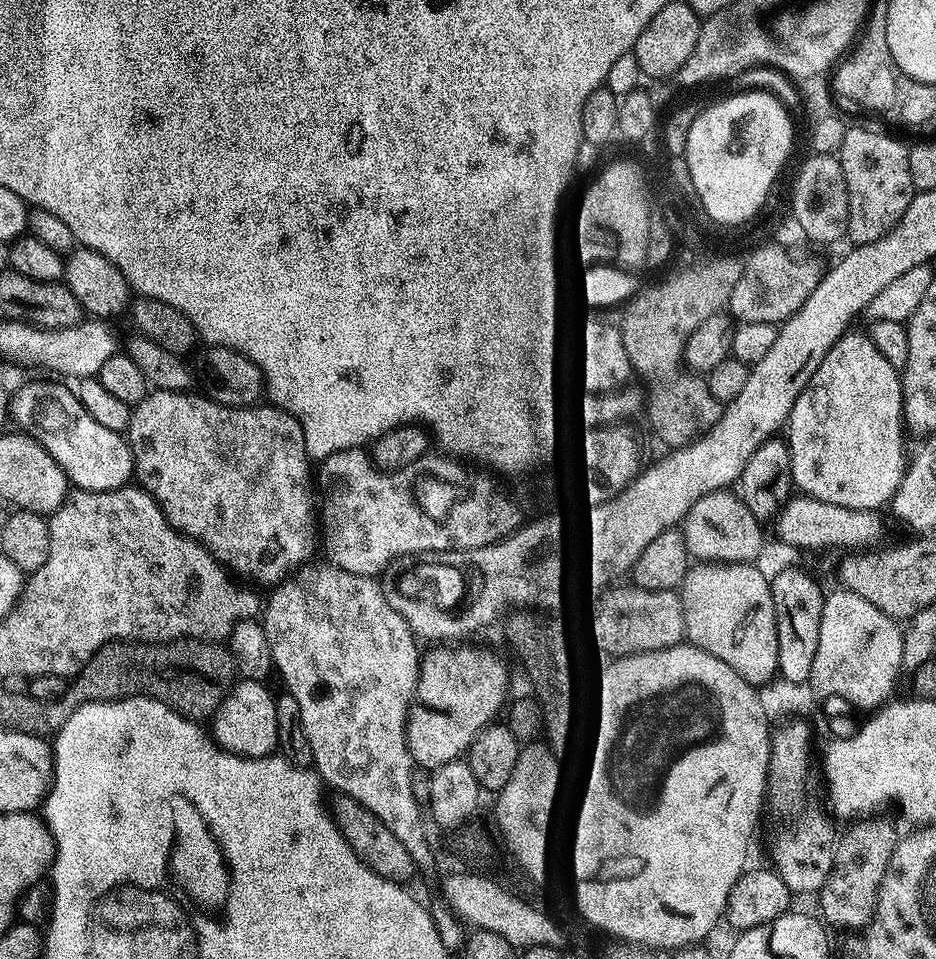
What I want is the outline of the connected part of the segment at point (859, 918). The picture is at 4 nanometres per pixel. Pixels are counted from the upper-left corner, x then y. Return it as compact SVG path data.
M876 818L857 819L853 823L856 825L836 841L832 869L818 893L821 912L819 915L823 923L833 929L863 929L876 912L878 890L882 886L886 866L896 849L898 835L896 836L896 828L890 821L872 819Z

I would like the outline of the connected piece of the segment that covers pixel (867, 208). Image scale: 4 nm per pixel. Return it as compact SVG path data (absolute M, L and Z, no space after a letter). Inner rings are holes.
M849 127L838 151L849 190L847 239L853 245L874 242L895 227L910 206L914 189L910 178L908 148L884 132Z

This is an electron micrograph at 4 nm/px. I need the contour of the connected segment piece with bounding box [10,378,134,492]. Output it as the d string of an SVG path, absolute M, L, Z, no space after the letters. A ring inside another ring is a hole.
M44 379L48 380L32 380L29 384L22 385L17 392L15 389L10 400L10 416L11 419L16 419L15 427L33 436L44 447L46 454L50 454L50 458L54 458L54 462L62 466L62 470L68 476L69 485L91 492L105 492L125 487L134 476L132 452L128 449L127 439L121 433L106 430L106 426L94 422L94 418L90 418L90 414L82 410L82 402L78 402L67 383L55 384L52 381L55 379Z

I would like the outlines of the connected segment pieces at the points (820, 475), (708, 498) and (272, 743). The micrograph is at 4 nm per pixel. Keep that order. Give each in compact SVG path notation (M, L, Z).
M856 331L845 332L844 337L830 350L830 354L826 354L826 358L822 358L822 366L818 366L814 378L806 386L806 390L802 390L798 402L794 402L794 410L789 414L786 425L786 433L788 432L786 443L792 452L792 483L803 495L812 496L822 502L830 502L834 506L850 506L856 510L866 510L867 508L880 510L896 495L906 467L906 456L904 460L904 436L906 437L904 386L901 373L894 366L890 366L890 362L886 362L886 358L882 358L882 353L878 350L878 346L874 346L871 335L864 333L863 336L862 333Z
M732 490L711 492L694 502L694 506L690 506L684 515L682 531L690 545L691 555L700 562L752 562L764 548L764 532L760 529L755 514Z
M241 679L228 693L228 697L221 702L210 720L210 736L217 748L231 756L241 756L247 760L257 760L277 751L276 696L268 693L268 686L258 680Z

